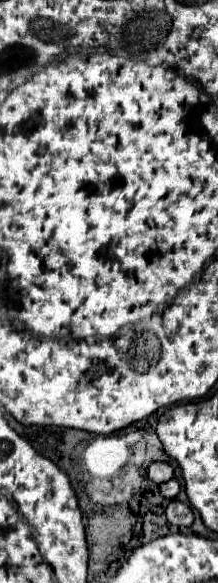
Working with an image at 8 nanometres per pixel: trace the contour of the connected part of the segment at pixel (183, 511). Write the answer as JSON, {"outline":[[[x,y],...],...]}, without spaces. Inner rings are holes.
{"outline":[[[173,499],[173,501],[167,505],[165,515],[167,515],[169,523],[171,523],[171,525],[177,525],[177,527],[189,527],[189,525],[193,523],[193,511],[191,511],[185,503],[181,503],[181,501],[177,501],[177,499]]]}

